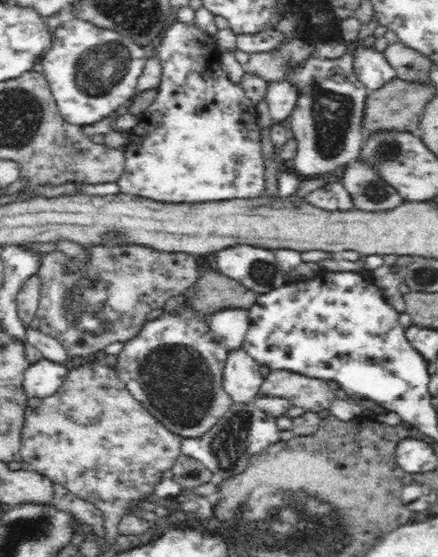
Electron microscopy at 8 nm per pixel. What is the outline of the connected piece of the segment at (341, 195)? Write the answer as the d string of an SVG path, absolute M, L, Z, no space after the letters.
M339 179L326 182L323 187L308 193L303 199L308 204L312 204L324 211L348 211L354 209L352 197Z

